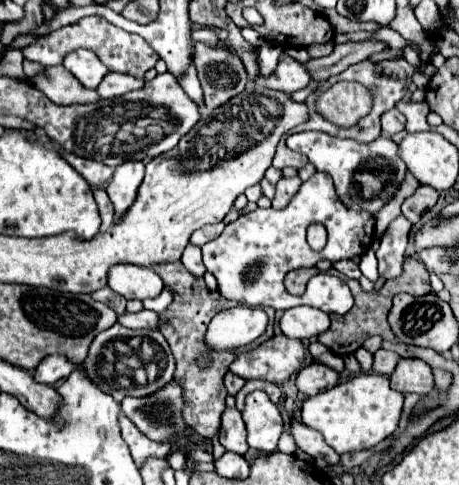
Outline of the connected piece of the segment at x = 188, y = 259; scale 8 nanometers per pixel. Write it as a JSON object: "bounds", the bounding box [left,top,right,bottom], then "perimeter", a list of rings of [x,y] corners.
{"bounds":[182,244,206,278],"perimeter":[[[188,244],[184,254],[182,254],[182,264],[186,266],[188,272],[192,272],[196,278],[202,278],[206,274],[206,268],[202,264],[202,254],[200,254],[200,248],[198,246],[192,246]]]}

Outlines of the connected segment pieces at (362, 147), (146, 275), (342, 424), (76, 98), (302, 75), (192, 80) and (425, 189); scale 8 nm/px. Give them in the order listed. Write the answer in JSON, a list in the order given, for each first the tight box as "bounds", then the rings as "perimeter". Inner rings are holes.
[{"bounds":[286,132,408,214],"perimeter":[[[296,132],[296,134],[288,136],[286,144],[288,144],[288,148],[294,148],[294,150],[306,154],[308,162],[316,166],[316,172],[326,172],[326,174],[332,176],[334,186],[336,186],[336,194],[344,202],[344,206],[354,208],[354,210],[368,210],[370,214],[376,214],[390,198],[394,198],[394,194],[398,192],[398,188],[404,182],[404,176],[408,172],[404,160],[398,154],[398,144],[392,142],[392,138],[388,138],[388,136],[380,136],[378,140],[374,140],[370,144],[358,144],[354,140],[334,138],[334,136],[328,136],[324,132],[320,132],[320,134],[316,134],[316,132]],[[362,168],[366,168],[370,174],[376,174],[378,180],[382,180],[384,194],[380,194],[372,200],[360,200],[360,194],[356,194],[354,174]]]},{"bounds":[108,264,164,300],"perimeter":[[[118,264],[108,272],[108,286],[126,300],[146,300],[156,298],[162,292],[164,282],[152,268]]]},{"bounds":[300,374,404,454],"perimeter":[[[356,374],[348,382],[340,382],[332,390],[320,392],[304,400],[300,416],[302,422],[318,430],[326,444],[338,454],[366,450],[390,436],[400,420],[404,396],[390,388],[388,378],[382,374]]]},{"bounds":[32,64,100,104],"perimeter":[[[60,64],[52,68],[44,68],[32,84],[42,90],[54,104],[92,104],[100,100],[96,90],[88,90],[72,78],[72,74]]]},{"bounds":[262,54,310,92],"perimeter":[[[284,54],[280,60],[278,60],[278,66],[276,70],[262,78],[262,84],[266,88],[272,88],[272,90],[282,90],[282,92],[296,92],[296,90],[302,90],[306,88],[310,82],[310,74],[308,70],[304,68],[304,64],[300,64],[296,58]]]},{"bounds":[180,64,204,108],"perimeter":[[[190,64],[188,72],[182,76],[180,86],[182,86],[182,90],[184,90],[184,92],[186,92],[186,94],[188,94],[200,108],[204,108],[202,86],[200,86],[200,82],[198,82],[198,78],[196,78],[196,68],[194,68],[194,64]]]},{"bounds":[402,186,438,222],"perimeter":[[[420,186],[410,198],[404,200],[402,204],[402,214],[412,222],[420,222],[422,214],[430,208],[434,208],[434,204],[438,202],[438,192],[432,186]]]}]

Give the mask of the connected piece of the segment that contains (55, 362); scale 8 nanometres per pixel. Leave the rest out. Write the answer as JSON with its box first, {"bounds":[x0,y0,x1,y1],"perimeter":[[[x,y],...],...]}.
{"bounds":[34,356,74,386],"perimeter":[[[48,356],[34,370],[34,378],[40,384],[50,384],[52,386],[60,378],[68,378],[72,370],[74,370],[74,364],[70,364],[64,356]]]}

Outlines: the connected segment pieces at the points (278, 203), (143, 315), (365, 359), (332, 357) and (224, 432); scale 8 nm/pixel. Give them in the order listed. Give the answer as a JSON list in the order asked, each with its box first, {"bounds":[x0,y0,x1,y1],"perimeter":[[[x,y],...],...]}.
[{"bounds":[272,178,300,210],"perimeter":[[[280,178],[280,182],[276,184],[276,196],[272,200],[272,208],[274,210],[282,210],[284,206],[288,206],[288,202],[294,198],[296,190],[300,188],[300,178]]]},{"bounds":[118,310,160,330],"perimeter":[[[142,310],[138,314],[122,314],[118,316],[118,322],[126,328],[142,328],[142,330],[158,330],[160,328],[160,318],[156,312],[150,310]]]},{"bounds":[354,348,372,372],"perimeter":[[[360,348],[360,350],[356,350],[354,352],[354,356],[356,356],[356,360],[360,362],[360,366],[362,366],[362,370],[364,372],[370,372],[372,370],[372,354],[366,350],[366,348]]]},{"bounds":[314,352,344,372],"perimeter":[[[328,352],[328,354],[322,354],[320,358],[314,358],[314,360],[318,360],[318,362],[326,364],[326,366],[330,366],[330,368],[338,370],[338,372],[342,372],[342,370],[344,370],[344,360],[342,360],[338,354],[332,354],[332,352]]]},{"bounds":[220,408,248,454],"perimeter":[[[226,408],[222,414],[222,428],[220,428],[220,444],[228,452],[246,454],[248,442],[246,442],[248,430],[244,426],[242,414],[236,408]]]}]

